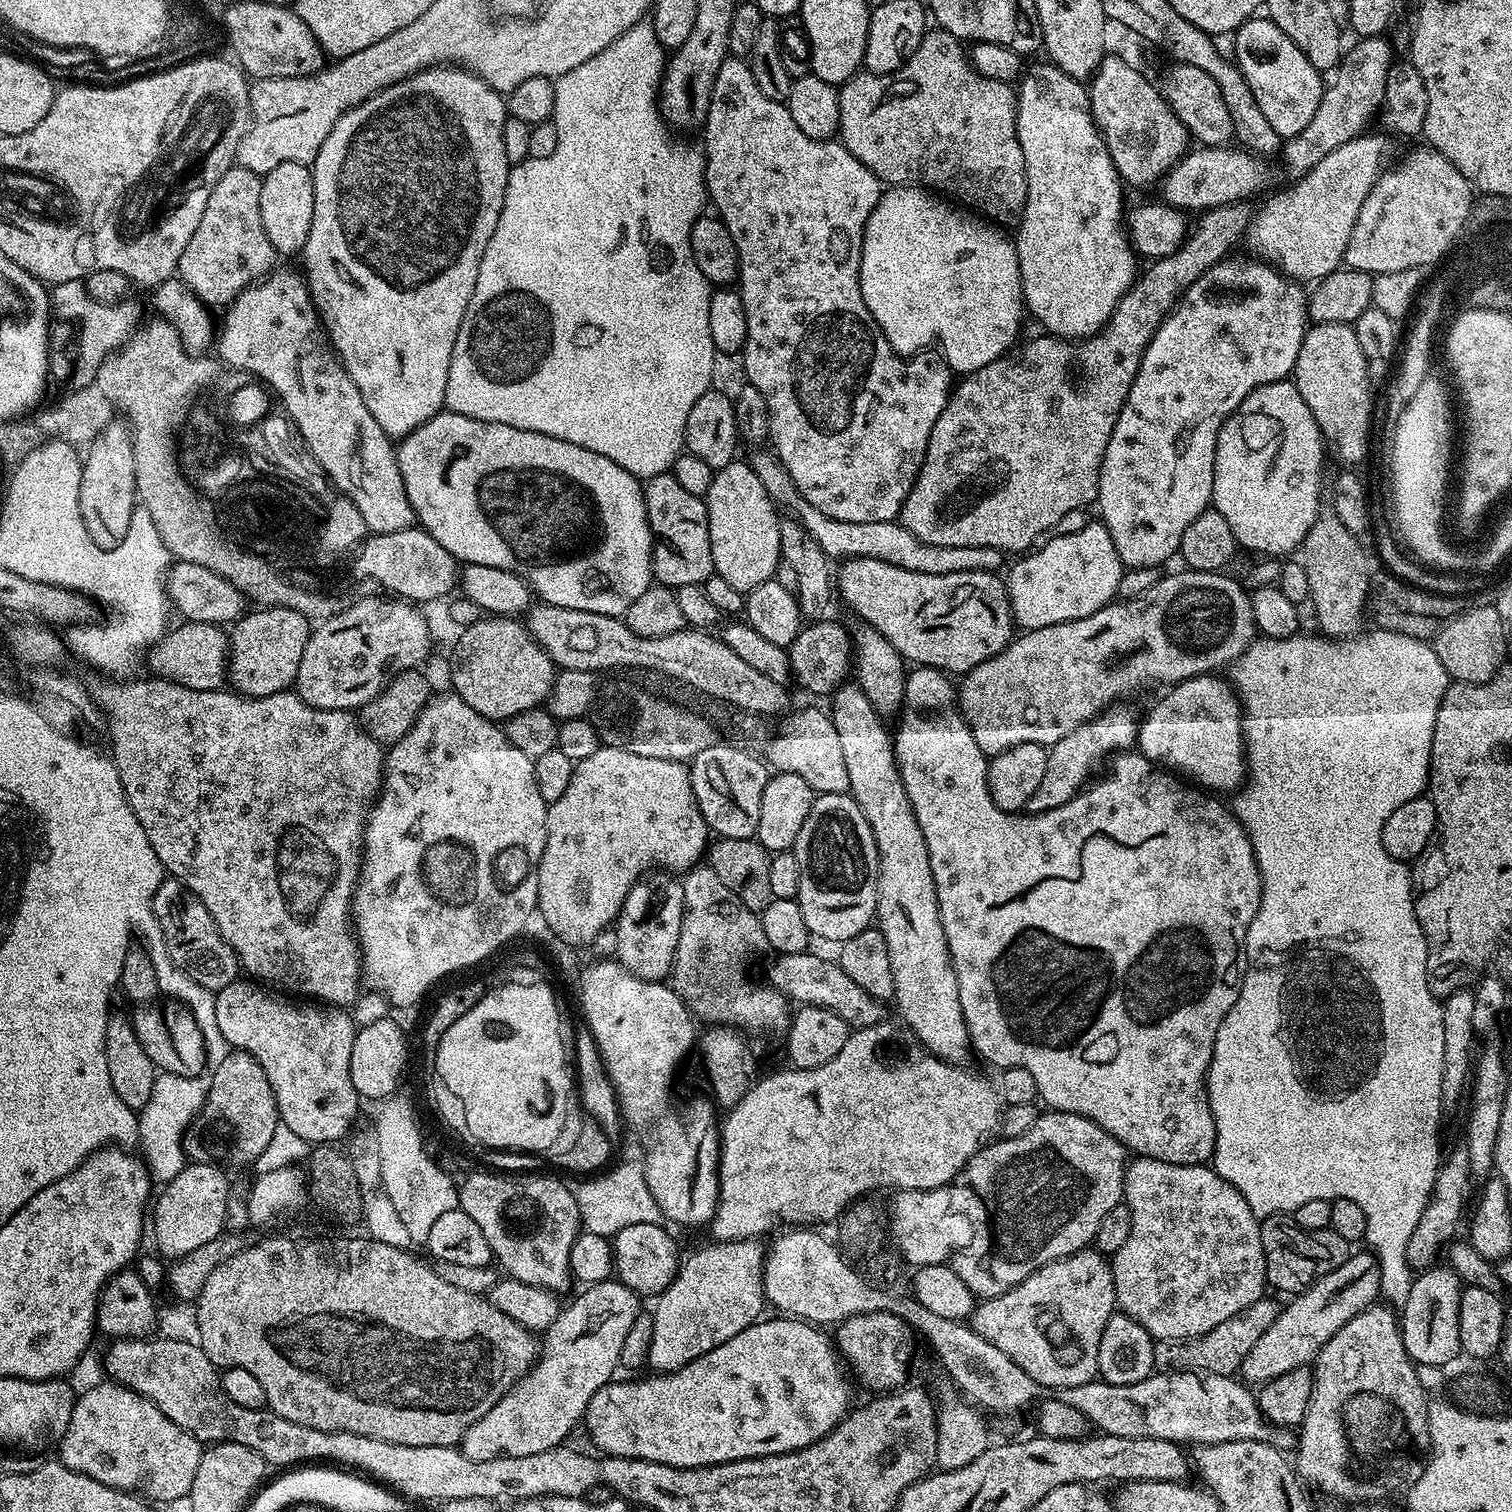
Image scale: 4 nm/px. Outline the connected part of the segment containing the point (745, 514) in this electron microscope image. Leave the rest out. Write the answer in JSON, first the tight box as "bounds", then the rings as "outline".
{"bounds":[706,458,781,593],"outline":[[[737,458],[725,468],[715,469],[706,497],[710,522],[710,550],[714,554],[715,575],[726,578],[734,590],[747,593],[754,586],[773,579],[780,559],[781,513],[758,482],[751,463]]]}

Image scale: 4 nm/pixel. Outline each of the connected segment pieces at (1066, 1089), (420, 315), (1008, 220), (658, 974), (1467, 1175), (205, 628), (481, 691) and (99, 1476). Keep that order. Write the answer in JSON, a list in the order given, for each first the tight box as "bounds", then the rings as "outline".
[{"bounds":[894,666,1262,1164],"outline":[[[916,666],[907,673],[904,707],[898,713],[900,725],[896,732],[894,728],[894,747],[910,806],[918,818],[922,838],[926,838],[940,921],[958,982],[958,1002],[962,1002],[968,1039],[975,1055],[977,1052],[982,1059],[989,1060],[996,1070],[1014,1066],[1030,1070],[1034,1082],[1038,1082],[1039,1099],[1045,1100],[1049,1109],[1090,1118],[1115,1140],[1121,1140],[1125,1149],[1136,1151],[1137,1157],[1153,1156],[1171,1164],[1211,1161],[1216,1127],[1208,1105],[1206,1077],[1218,1026],[1222,1026],[1222,1018],[1226,1018],[1230,1006],[1238,1002],[1244,935],[1254,914],[1258,914],[1262,894],[1260,871],[1247,830],[1227,803],[1219,804],[1215,795],[1189,786],[1171,771],[1146,759],[1139,750],[1113,755],[1108,773],[1096,785],[1085,787],[1070,802],[1054,810],[1035,814],[1002,811],[988,789],[989,757],[974,742],[974,734],[960,715],[957,685],[948,680],[951,679],[939,668]]]},{"bounds":[302,68,510,438],"outline":[[[425,68],[423,72],[399,80],[342,114],[330,134],[326,134],[326,142],[322,142],[310,165],[314,182],[314,222],[310,226],[310,238],[306,238],[302,253],[302,272],[308,281],[308,293],[312,296],[312,304],[320,315],[320,322],[336,355],[350,374],[354,386],[358,386],[362,402],[366,402],[366,410],[374,414],[374,422],[382,426],[389,438],[409,436],[415,428],[434,418],[445,407],[444,395],[454,342],[458,338],[466,306],[470,306],[474,286],[478,282],[478,266],[482,262],[482,254],[494,234],[494,226],[498,226],[498,214],[502,214],[504,191],[508,185],[510,165],[502,143],[502,126],[510,112],[509,109],[504,109],[504,100],[501,93],[495,92],[483,78],[475,76],[466,68]]]},{"bounds":[839,31,1028,225],"outline":[[[925,31],[918,50],[898,70],[881,76],[861,70],[839,85],[839,143],[885,185],[935,190],[997,225],[1015,225],[1028,197],[1028,175],[1016,137],[1016,92],[1012,84],[975,72],[965,45],[948,32],[935,31]]]},{"bounds":[614,870,683,981],"outline":[[[667,870],[649,871],[636,881],[614,921],[615,959],[638,978],[663,981],[672,964],[677,963],[676,947],[680,945],[680,927],[683,921],[683,883]]]},{"bounds":[1406,1146,1474,1269],"outline":[[[1457,1146],[1452,1153],[1445,1155],[1434,1178],[1432,1197],[1428,1199],[1426,1210],[1422,1210],[1422,1218],[1418,1218],[1418,1226],[1414,1226],[1414,1234],[1410,1234],[1410,1246],[1406,1246],[1406,1258],[1413,1269],[1431,1268],[1437,1263],[1436,1255],[1441,1255],[1457,1235],[1456,1227],[1460,1224],[1460,1215],[1464,1212],[1464,1195],[1472,1188],[1474,1177],[1470,1170],[1468,1149]]]},{"bounds":[146,622,229,692],"outline":[[[180,622],[153,644],[146,653],[146,664],[152,667],[151,675],[161,680],[173,680],[175,684],[186,686],[190,690],[214,692],[223,689],[226,684],[226,673],[229,664],[229,633],[221,625],[207,624],[206,622]]]},{"bounds":[452,618,558,722],"outline":[[[481,618],[459,635],[452,652],[452,684],[466,706],[474,706],[488,720],[503,722],[547,701],[558,668],[519,619]]]},{"bounds":[59,1382,201,1500],"outline":[[[115,1382],[96,1384],[75,1397],[70,1422],[59,1437],[59,1463],[121,1490],[145,1488],[156,1500],[181,1500],[194,1486],[201,1441],[182,1430],[154,1402]]]}]

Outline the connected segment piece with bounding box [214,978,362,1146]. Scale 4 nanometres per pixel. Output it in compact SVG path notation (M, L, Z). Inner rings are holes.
M237 978L230 982L230 986L222 986L222 990L215 993L215 998L214 1018L218 1018L222 1038L226 1038L235 1051L249 1052L260 1063L262 1070L266 1070L266 1078L270 1078L280 1111L280 1123L294 1130L298 1138L312 1146L340 1142L344 1131L355 1122L356 1111L362 1105L362 1098L354 1090L354 1082L350 1078L350 1050L354 1050L358 1024L344 1013L347 1011L343 1007L325 1006L320 1002L301 1002L271 987L257 986L248 978Z

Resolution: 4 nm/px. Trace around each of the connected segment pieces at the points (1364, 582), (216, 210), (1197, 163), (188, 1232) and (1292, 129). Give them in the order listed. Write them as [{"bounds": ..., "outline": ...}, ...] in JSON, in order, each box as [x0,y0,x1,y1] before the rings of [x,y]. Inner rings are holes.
[{"bounds":[1302,510,1368,638],"outline":[[[1331,510],[1321,511],[1314,526],[1306,534],[1302,545],[1302,563],[1309,582],[1310,607],[1316,611],[1316,624],[1329,638],[1352,638],[1361,631],[1360,623],[1366,620],[1368,602],[1368,556],[1360,545],[1361,537],[1342,526]]]},{"bounds":[176,166,278,306],"outline":[[[233,166],[218,178],[214,190],[210,190],[202,222],[198,222],[198,230],[194,230],[190,242],[186,242],[186,250],[182,250],[182,258],[176,263],[178,277],[204,304],[227,306],[239,292],[245,292],[273,271],[275,260],[278,254],[274,246],[270,246],[270,238],[266,238],[266,226],[262,226],[262,177],[254,170]]]},{"bounds":[1163,146,1264,214],"outline":[[[1240,146],[1193,147],[1164,175],[1163,203],[1181,210],[1193,208],[1193,213],[1199,214],[1223,204],[1251,201],[1264,184],[1264,164],[1263,159]]]},{"bounds":[150,1162,230,1258],"outline":[[[192,1162],[187,1166],[189,1168],[182,1169],[161,1190],[160,1197],[158,1192],[150,1212],[150,1228],[151,1231],[152,1228],[156,1231],[156,1244],[165,1253],[160,1252],[168,1258],[190,1254],[190,1250],[198,1250],[198,1246],[210,1242],[224,1231],[226,1206],[230,1195],[227,1176],[229,1173],[214,1164]]]},{"bounds":[1234,18,1326,138],"outline":[[[1251,18],[1235,30],[1234,63],[1277,134],[1281,138],[1296,136],[1306,130],[1310,118],[1314,118],[1314,110],[1318,110],[1326,84],[1320,81],[1323,80],[1322,73],[1312,65],[1310,58],[1290,42],[1287,34],[1273,20],[1258,19]]]}]

